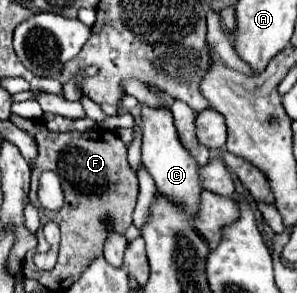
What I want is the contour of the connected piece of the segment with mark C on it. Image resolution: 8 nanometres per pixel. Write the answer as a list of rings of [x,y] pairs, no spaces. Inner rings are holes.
[[[142,105],[140,111],[140,129],[142,129],[142,163],[156,181],[156,187],[170,197],[170,201],[176,201],[178,205],[186,205],[188,215],[198,209],[198,193],[202,191],[198,181],[198,165],[190,157],[190,153],[184,149],[184,145],[178,139],[172,113],[168,107],[148,107]]]

